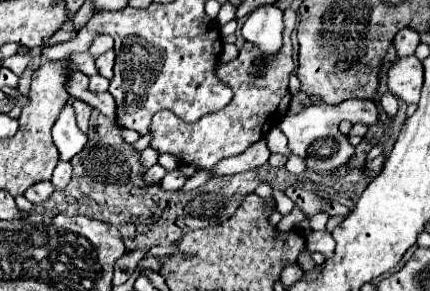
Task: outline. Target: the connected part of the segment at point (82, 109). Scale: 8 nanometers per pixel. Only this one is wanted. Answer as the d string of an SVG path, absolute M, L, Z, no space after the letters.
M75 100L73 102L73 108L75 108L75 116L77 116L77 126L81 132L87 134L87 120L91 116L91 106L85 104L83 100Z

